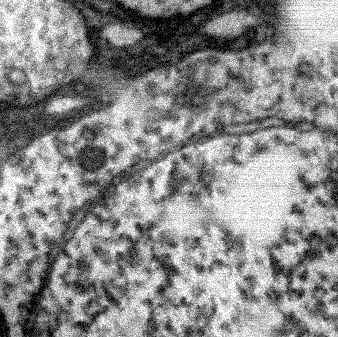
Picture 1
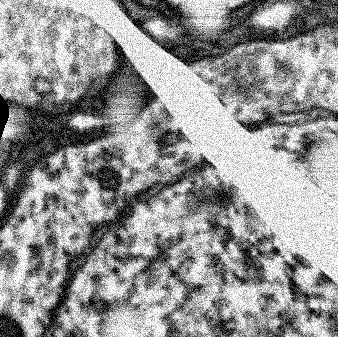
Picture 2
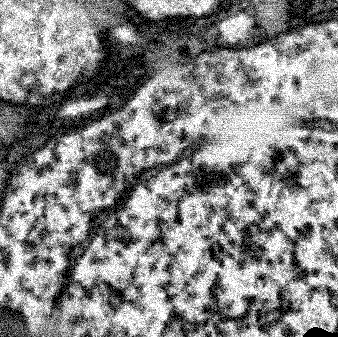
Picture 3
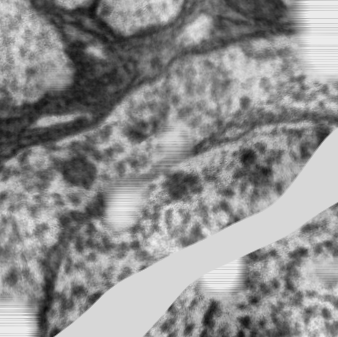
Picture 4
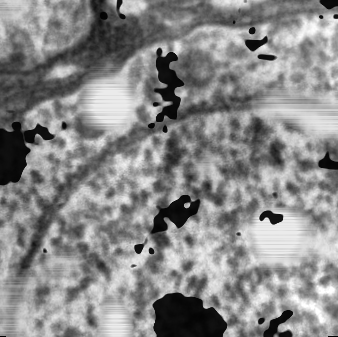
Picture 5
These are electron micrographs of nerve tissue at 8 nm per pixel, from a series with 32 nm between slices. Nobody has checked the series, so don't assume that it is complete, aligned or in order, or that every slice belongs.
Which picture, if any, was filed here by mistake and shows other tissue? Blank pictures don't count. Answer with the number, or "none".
none

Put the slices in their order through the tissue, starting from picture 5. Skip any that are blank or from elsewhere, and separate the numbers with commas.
5, 1, 2, 3, 4

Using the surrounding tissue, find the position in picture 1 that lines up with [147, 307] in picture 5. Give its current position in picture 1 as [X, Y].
[159, 336]

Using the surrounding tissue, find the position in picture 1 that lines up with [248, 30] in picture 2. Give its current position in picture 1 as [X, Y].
[202, 38]

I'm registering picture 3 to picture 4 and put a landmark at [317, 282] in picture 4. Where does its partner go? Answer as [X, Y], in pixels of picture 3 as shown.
[322, 260]

